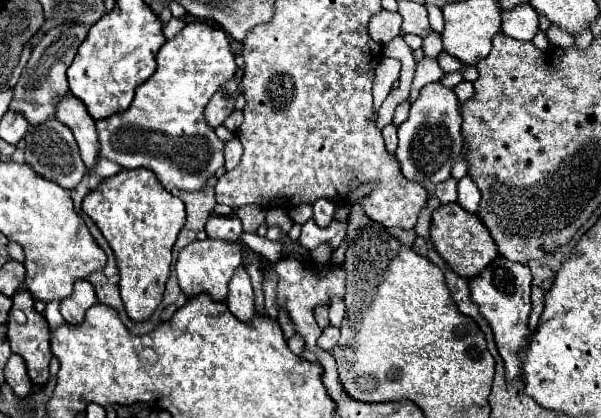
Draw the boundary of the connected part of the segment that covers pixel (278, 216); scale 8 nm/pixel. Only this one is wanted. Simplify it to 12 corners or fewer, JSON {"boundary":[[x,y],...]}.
{"boundary":[[282,208],[266,212],[268,226],[288,232],[292,220]]}

